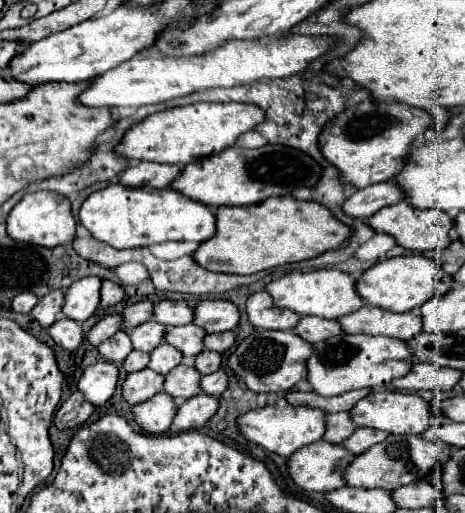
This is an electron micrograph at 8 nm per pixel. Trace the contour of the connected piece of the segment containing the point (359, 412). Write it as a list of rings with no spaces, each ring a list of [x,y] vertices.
[[[378,391],[378,393],[368,393],[360,403],[356,403],[350,411],[352,423],[358,427],[370,427],[370,429],[380,429],[392,435],[418,435],[426,431],[432,413],[430,413],[430,403],[426,403],[422,397],[414,393],[398,393],[398,391]]]

